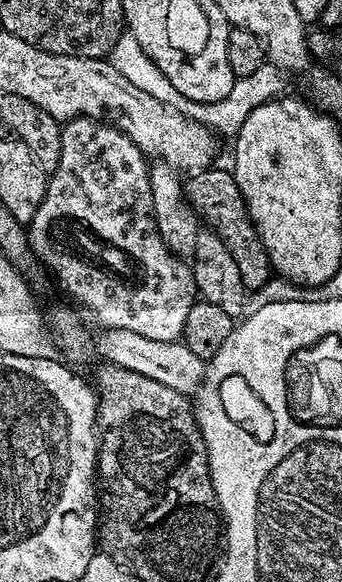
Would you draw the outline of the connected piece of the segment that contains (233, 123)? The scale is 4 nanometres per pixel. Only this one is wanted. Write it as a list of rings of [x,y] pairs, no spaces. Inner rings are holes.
[[[128,31],[122,32],[121,38],[115,43],[107,60],[110,65],[115,67],[115,71],[119,71],[119,75],[123,75],[123,79],[127,79],[127,83],[135,83],[135,87],[139,87],[139,91],[147,91],[147,95],[159,99],[159,103],[172,109],[178,109],[184,117],[190,117],[193,121],[198,121],[200,125],[206,125],[208,129],[221,135],[224,133],[236,135],[239,127],[243,127],[243,119],[247,119],[247,115],[251,115],[251,111],[255,111],[255,107],[280,98],[283,93],[281,88],[285,85],[286,77],[280,67],[266,63],[263,67],[259,67],[259,71],[254,71],[250,77],[236,78],[231,91],[223,99],[219,99],[215,103],[203,103],[179,95],[179,91],[175,91],[175,87],[171,84],[171,79],[167,79],[167,75],[163,75],[163,71],[159,71],[159,67],[155,67],[155,63],[145,54],[143,47],[139,47],[139,39],[135,39],[135,35],[131,35]]]

